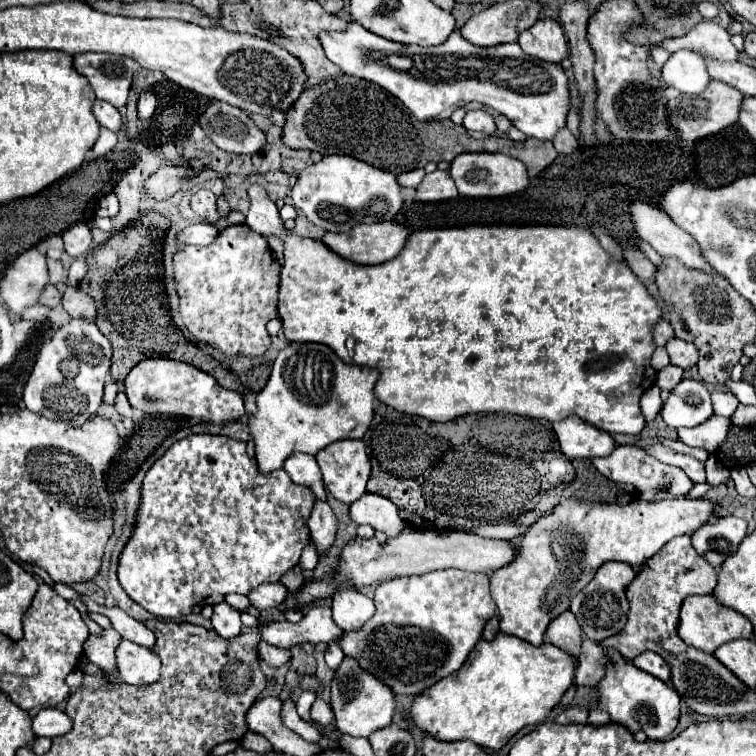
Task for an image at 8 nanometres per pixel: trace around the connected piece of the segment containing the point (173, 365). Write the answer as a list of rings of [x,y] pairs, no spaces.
[[[148,358],[136,364],[124,384],[124,392],[134,410],[144,414],[166,414],[182,418],[198,418],[210,424],[228,424],[240,420],[244,412],[242,394],[236,390],[224,390],[212,376],[192,368],[192,364],[168,360],[168,358]]]

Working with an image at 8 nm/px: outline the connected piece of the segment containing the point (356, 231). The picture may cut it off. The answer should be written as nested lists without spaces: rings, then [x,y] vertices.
[[[375,222],[354,226],[350,232],[326,232],[322,242],[356,264],[382,264],[398,256],[410,230],[396,222]]]

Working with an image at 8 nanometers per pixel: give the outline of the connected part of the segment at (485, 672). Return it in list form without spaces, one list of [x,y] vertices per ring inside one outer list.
[[[500,632],[492,642],[480,640],[458,672],[416,696],[410,718],[440,742],[472,740],[480,748],[498,752],[524,726],[540,724],[550,714],[572,684],[574,670],[570,654],[554,644],[532,646]]]

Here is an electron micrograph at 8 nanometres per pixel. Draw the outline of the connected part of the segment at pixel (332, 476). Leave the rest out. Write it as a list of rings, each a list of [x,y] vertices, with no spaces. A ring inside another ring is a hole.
[[[338,440],[316,454],[328,492],[344,502],[356,502],[370,476],[370,462],[362,440]]]

